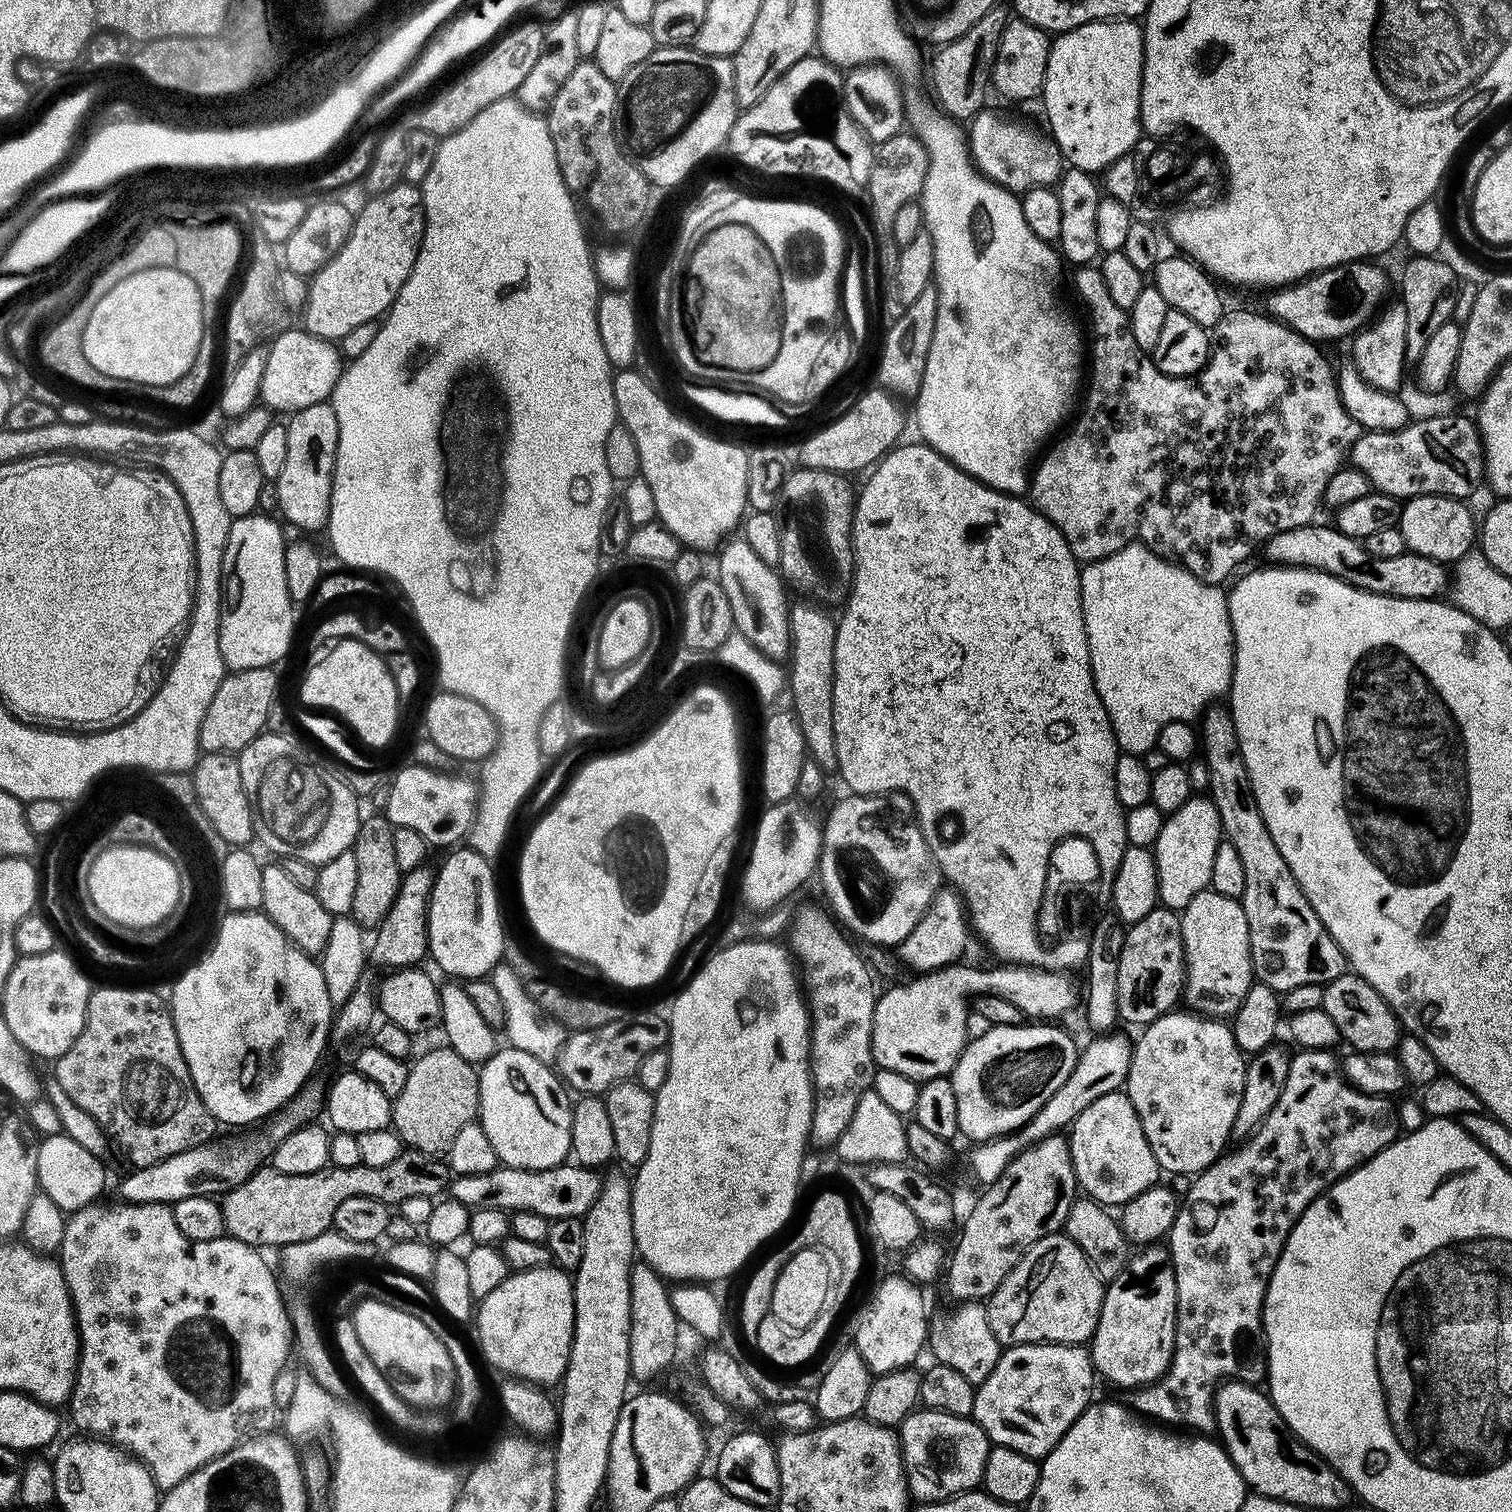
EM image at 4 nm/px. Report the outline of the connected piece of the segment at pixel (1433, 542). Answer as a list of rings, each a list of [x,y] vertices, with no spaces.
[[[1416,496],[1413,500],[1403,501],[1400,509],[1399,530],[1402,538],[1406,538],[1408,551],[1422,554],[1426,558],[1434,558],[1439,564],[1452,566],[1473,551],[1478,540],[1478,520],[1472,517],[1463,499],[1454,496]]]

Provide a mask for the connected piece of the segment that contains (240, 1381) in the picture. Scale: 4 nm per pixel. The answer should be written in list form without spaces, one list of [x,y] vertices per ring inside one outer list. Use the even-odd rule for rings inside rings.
[[[100,1202],[88,1204],[85,1208],[78,1209],[67,1217],[64,1226],[64,1237],[58,1249],[58,1263],[64,1275],[68,1293],[72,1296],[72,1308],[76,1311],[76,1329],[80,1331],[80,1361],[76,1363],[76,1381],[72,1387],[72,1398],[70,1401],[72,1424],[80,1431],[77,1433],[83,1434],[85,1437],[96,1437],[107,1440],[109,1444],[114,1444],[116,1447],[132,1453],[137,1460],[140,1460],[148,1467],[157,1488],[167,1490],[178,1486],[186,1478],[190,1478],[190,1474],[194,1474],[202,1466],[206,1466],[206,1462],[210,1462],[214,1458],[226,1454],[226,1450],[230,1450],[234,1445],[239,1444],[241,1440],[251,1438],[257,1434],[268,1434],[275,1429],[272,1427],[276,1424],[278,1409],[274,1402],[274,1378],[278,1378],[278,1374],[285,1371],[287,1364],[284,1363],[287,1362],[288,1355],[293,1355],[293,1330],[291,1322],[288,1319],[285,1297],[280,1297],[280,1288],[276,1285],[276,1276],[272,1273],[271,1266],[260,1257],[263,1255],[257,1249],[253,1248],[252,1245],[246,1242],[238,1242],[235,1238],[227,1234],[220,1235],[210,1241],[188,1240],[186,1234],[178,1228],[173,1209],[166,1204],[125,1204],[123,1202],[116,1202],[113,1208],[103,1208],[101,1204]]]

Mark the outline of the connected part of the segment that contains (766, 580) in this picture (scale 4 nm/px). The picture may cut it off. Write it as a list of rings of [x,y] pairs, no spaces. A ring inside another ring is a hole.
[[[729,538],[724,541],[719,549],[720,561],[716,564],[715,575],[718,577],[722,589],[726,592],[726,597],[730,600],[730,607],[733,611],[733,622],[735,631],[740,632],[753,643],[763,654],[777,662],[783,661],[792,650],[792,634],[788,625],[788,613],[790,611],[790,599],[784,593],[786,589],[785,581],[782,579],[776,568],[766,566],[758,554],[754,554],[754,549],[750,547],[750,542],[743,538]]]

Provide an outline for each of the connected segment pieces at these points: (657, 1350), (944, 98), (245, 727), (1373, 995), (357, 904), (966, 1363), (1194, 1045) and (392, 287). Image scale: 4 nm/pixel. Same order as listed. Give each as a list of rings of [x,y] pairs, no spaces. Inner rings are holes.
[[[633,1263],[630,1274],[630,1370],[631,1379],[652,1380],[671,1366],[681,1325],[671,1304],[671,1291],[664,1277],[649,1264]]]
[[[997,6],[990,10],[990,14],[986,14],[982,22],[966,30],[962,38],[935,49],[936,57],[928,68],[928,84],[940,103],[939,111],[957,122],[971,121],[985,107],[984,91],[989,91],[992,63],[995,62],[996,51],[1000,48],[1002,30],[1010,19],[1009,9],[1005,8]]]
[[[255,668],[241,672],[229,671],[225,675],[218,690],[214,690],[214,698],[210,698],[210,706],[206,706],[206,718],[202,718],[202,726],[198,730],[201,753],[239,754],[265,731],[267,715],[272,704],[278,700],[274,673],[272,668]]]
[[[1345,974],[1334,978],[1334,982],[1324,985],[1324,1013],[1334,1022],[1334,1026],[1340,1031],[1340,1040],[1348,1043],[1349,1049],[1358,1052],[1392,1052],[1396,1045],[1400,1043],[1402,1035],[1402,1025],[1396,1019],[1390,1005],[1384,1001],[1382,994],[1370,986],[1361,976],[1355,974]]]
[[[384,814],[365,815],[360,821],[360,829],[351,851],[358,862],[358,883],[354,894],[354,906],[351,917],[365,930],[375,930],[390,914],[394,898],[398,898],[402,874],[398,870],[398,861],[394,855],[394,828]]]
[[[960,1302],[955,1305],[953,1312],[945,1314],[941,1320],[933,1319],[930,1324],[927,1347],[932,1348],[932,1360],[937,1364],[945,1364],[953,1370],[958,1370],[974,1386],[979,1386],[990,1378],[990,1370],[998,1366],[1002,1346],[990,1330],[988,1310],[980,1302]]]
[[[1173,1010],[1167,1012],[1162,1018],[1158,1018],[1154,1023],[1147,1025],[1140,1036],[1140,1041],[1135,1041],[1132,1050],[1132,1061],[1128,1071],[1126,1081],[1126,1093],[1130,1102],[1133,1103],[1134,1110],[1137,1111],[1138,1118],[1141,1119],[1142,1130],[1145,1131],[1146,1142],[1150,1144],[1153,1150],[1154,1158],[1160,1164],[1165,1173],[1181,1172],[1182,1175],[1191,1177],[1193,1174],[1205,1172],[1209,1166],[1219,1156],[1225,1155],[1226,1149],[1232,1140],[1232,1127],[1234,1126],[1234,1117],[1238,1115],[1238,1102],[1242,1102],[1242,1086],[1244,1085],[1244,1069],[1246,1067],[1245,1053],[1240,1051],[1238,1042],[1234,1038],[1231,1027],[1223,1019],[1202,1016],[1191,1010],[1180,1012]]]
[[[401,182],[390,190],[373,195],[371,199],[361,212],[355,213],[350,234],[338,254],[334,254],[334,258],[330,258],[330,262],[323,264],[320,271],[311,277],[308,298],[302,309],[302,328],[312,336],[338,342],[350,334],[350,330],[362,326],[362,322],[379,321],[396,301],[398,290],[402,290],[418,258],[424,237],[424,198],[421,189],[417,185]]]

